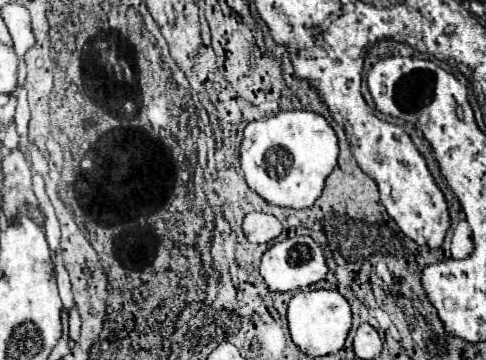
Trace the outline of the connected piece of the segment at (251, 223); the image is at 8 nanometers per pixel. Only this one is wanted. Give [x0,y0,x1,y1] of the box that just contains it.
[241,213,283,243]

